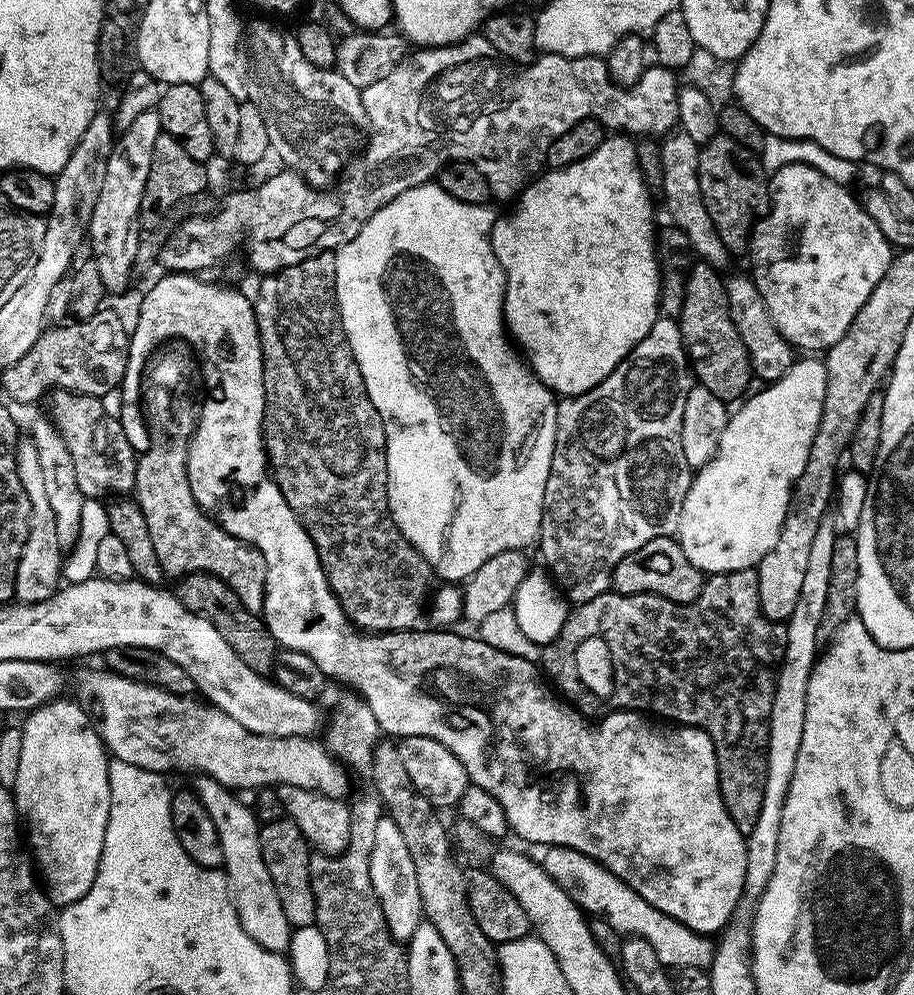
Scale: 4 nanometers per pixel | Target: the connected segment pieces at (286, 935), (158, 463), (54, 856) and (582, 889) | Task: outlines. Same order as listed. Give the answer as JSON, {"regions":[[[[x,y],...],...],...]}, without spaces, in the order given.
{"regions":[[[[197,775],[195,780],[195,794],[202,806],[206,806],[210,818],[214,818],[214,826],[218,829],[218,842],[222,842],[224,855],[222,868],[228,877],[232,903],[236,906],[236,913],[246,934],[250,934],[256,942],[271,952],[287,953],[294,929],[282,910],[282,902],[278,902],[278,890],[274,890],[270,870],[266,870],[260,845],[261,825],[258,823],[257,813],[244,805],[241,797],[233,789],[222,786],[222,782],[202,775]]],[[[156,444],[156,452],[145,447],[139,453],[134,499],[142,514],[146,514],[150,539],[154,541],[154,551],[158,553],[158,562],[162,562],[165,574],[183,578],[189,572],[209,572],[232,587],[234,594],[242,598],[246,610],[263,613],[268,563],[257,548],[231,536],[200,509],[190,490],[188,448],[185,444]]],[[[65,698],[54,699],[50,701],[49,704],[44,704],[40,708],[35,708],[33,712],[29,712],[23,717],[21,762],[18,765],[18,778],[14,787],[16,810],[23,827],[26,829],[26,844],[30,849],[31,859],[38,869],[38,876],[42,881],[44,891],[47,892],[49,900],[56,906],[67,906],[78,902],[94,886],[96,875],[100,869],[100,860],[106,854],[104,846],[106,842],[106,830],[110,826],[110,821],[114,816],[112,795],[110,794],[110,774],[108,773],[110,753],[108,749],[104,747],[104,738],[101,729],[97,727],[97,725],[95,728],[94,725],[88,724],[88,712],[82,705],[75,704],[72,700],[64,699]]],[[[548,846],[543,849],[542,863],[546,874],[575,904],[579,904],[585,913],[593,917],[605,920],[614,931],[625,937],[640,936],[646,942],[654,946],[658,958],[664,967],[669,970],[681,968],[703,968],[711,965],[714,957],[714,948],[707,935],[690,930],[682,922],[678,922],[672,916],[662,914],[646,898],[642,898],[625,880],[620,880],[608,868],[604,868],[597,860],[592,860],[586,854],[582,854],[573,848],[558,848]]]]}

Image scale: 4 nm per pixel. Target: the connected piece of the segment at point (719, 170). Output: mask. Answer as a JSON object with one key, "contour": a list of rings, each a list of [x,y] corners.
{"contour":[[[717,134],[710,143],[703,145],[700,185],[716,233],[728,247],[729,253],[747,253],[752,229],[770,200],[770,184],[761,157],[727,134]]]}

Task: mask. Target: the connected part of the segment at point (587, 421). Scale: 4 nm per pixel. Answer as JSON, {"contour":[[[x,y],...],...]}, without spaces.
{"contour":[[[661,315],[654,322],[654,326],[646,334],[646,338],[642,338],[642,342],[633,344],[632,351],[628,353],[628,357],[621,362],[612,373],[604,379],[604,381],[598,386],[591,388],[589,392],[583,392],[580,396],[569,396],[567,398],[561,399],[556,406],[556,449],[554,450],[554,458],[552,459],[552,473],[550,478],[546,482],[546,494],[544,495],[544,517],[540,523],[540,538],[538,541],[538,549],[544,555],[544,560],[548,563],[547,571],[550,573],[552,571],[552,576],[557,580],[558,583],[564,587],[564,592],[566,595],[572,599],[571,603],[573,605],[585,604],[590,602],[594,598],[598,598],[603,594],[603,592],[609,591],[612,588],[612,571],[614,566],[618,566],[618,562],[622,562],[622,558],[626,558],[626,554],[634,554],[634,550],[638,550],[642,546],[646,546],[646,542],[650,542],[654,538],[659,536],[672,536],[673,533],[677,531],[680,515],[682,514],[682,506],[684,505],[684,499],[688,493],[688,487],[692,484],[694,479],[693,473],[690,471],[686,458],[684,457],[684,450],[682,448],[682,418],[684,417],[684,411],[686,410],[686,402],[688,401],[688,392],[694,387],[694,377],[690,371],[690,361],[689,360],[672,360],[666,352],[664,352],[664,346],[672,346],[672,348],[678,348],[678,340],[684,340],[683,334],[680,332],[680,325],[675,319],[671,320],[670,317]]]}

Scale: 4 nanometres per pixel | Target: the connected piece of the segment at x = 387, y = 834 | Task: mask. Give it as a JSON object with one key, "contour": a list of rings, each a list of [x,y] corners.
{"contour":[[[387,814],[381,817],[375,827],[374,848],[370,854],[370,878],[390,934],[398,941],[407,942],[414,930],[418,930],[424,915],[422,898],[418,894],[418,874],[414,874],[414,858],[410,858],[410,850],[406,850],[406,838],[402,838],[402,830],[398,830],[398,826]]]}

